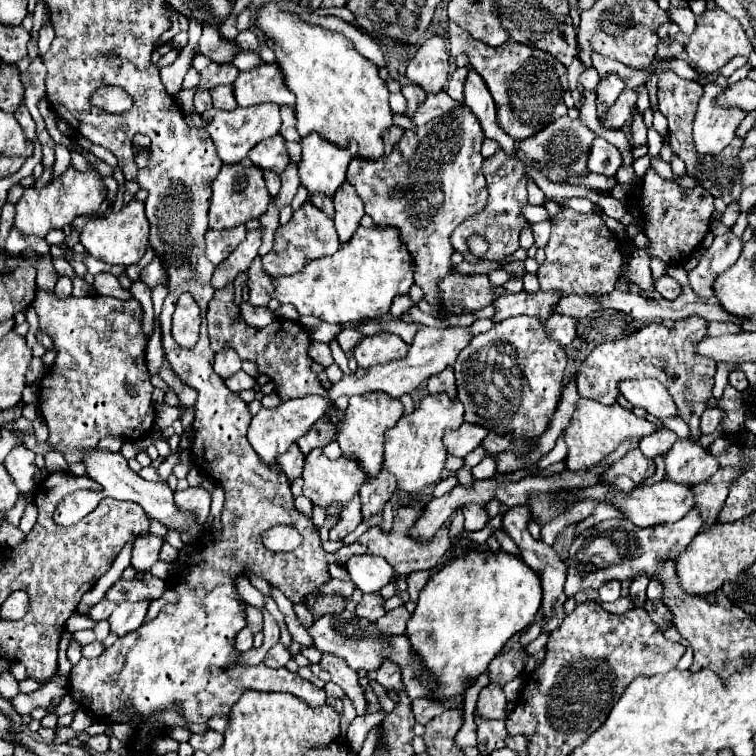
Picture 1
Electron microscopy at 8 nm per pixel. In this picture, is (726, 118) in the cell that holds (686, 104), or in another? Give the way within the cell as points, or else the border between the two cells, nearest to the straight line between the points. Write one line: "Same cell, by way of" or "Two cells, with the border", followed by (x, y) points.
Two cells, with the border (698, 158), (694, 154), (692, 128), (699, 101), (704, 93), (704, 83)

